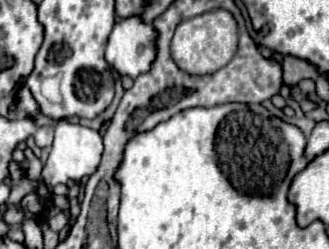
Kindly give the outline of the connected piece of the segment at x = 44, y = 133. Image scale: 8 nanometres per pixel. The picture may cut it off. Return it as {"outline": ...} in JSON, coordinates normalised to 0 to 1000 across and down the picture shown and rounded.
{"outline":[[[119,506],[112,530],[100,538],[100,554],[106,554],[106,578],[119,594],[155,586],[155,570],[161,570],[161,506]]]}

